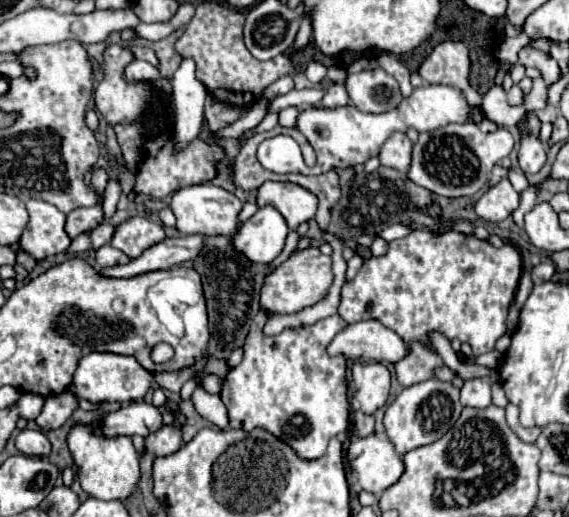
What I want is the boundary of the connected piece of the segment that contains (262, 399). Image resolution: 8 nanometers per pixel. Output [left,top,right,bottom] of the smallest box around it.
[221,312,349,458]

